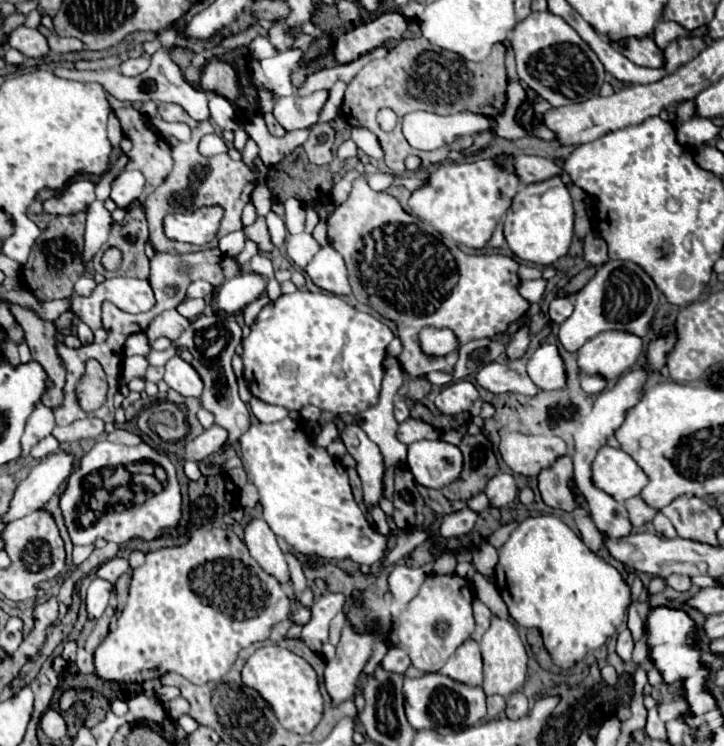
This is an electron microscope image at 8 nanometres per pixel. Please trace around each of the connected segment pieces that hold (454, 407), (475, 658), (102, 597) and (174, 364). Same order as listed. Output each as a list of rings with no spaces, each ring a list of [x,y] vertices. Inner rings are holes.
[[[460,380],[460,382],[452,382],[446,388],[442,388],[434,404],[442,414],[460,414],[460,412],[470,410],[476,398],[480,398],[478,388],[468,380]]]
[[[466,640],[438,672],[468,686],[482,686],[482,658],[478,644]]]
[[[94,578],[86,590],[86,608],[90,618],[100,618],[108,606],[110,594],[114,592],[114,584],[102,578]]]
[[[178,354],[168,360],[164,380],[172,390],[180,392],[182,396],[200,398],[200,392],[204,392],[204,382],[200,380],[196,368],[192,368],[192,364],[182,360]]]

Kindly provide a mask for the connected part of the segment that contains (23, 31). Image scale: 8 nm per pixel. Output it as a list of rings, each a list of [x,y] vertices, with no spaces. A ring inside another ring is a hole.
[[[18,26],[16,30],[12,30],[12,34],[8,38],[8,44],[12,48],[20,50],[28,58],[42,58],[50,52],[46,36],[40,30],[26,28],[26,26]]]

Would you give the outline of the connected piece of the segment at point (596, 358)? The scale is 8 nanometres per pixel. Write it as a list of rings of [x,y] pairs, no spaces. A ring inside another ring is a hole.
[[[600,332],[578,352],[578,366],[584,374],[600,374],[618,380],[630,370],[642,352],[642,338],[632,332]]]

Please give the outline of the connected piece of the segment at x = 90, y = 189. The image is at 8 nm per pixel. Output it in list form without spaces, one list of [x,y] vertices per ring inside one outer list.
[[[76,180],[62,190],[60,196],[44,202],[44,210],[50,214],[70,216],[72,212],[84,212],[94,201],[94,184],[88,180]]]

